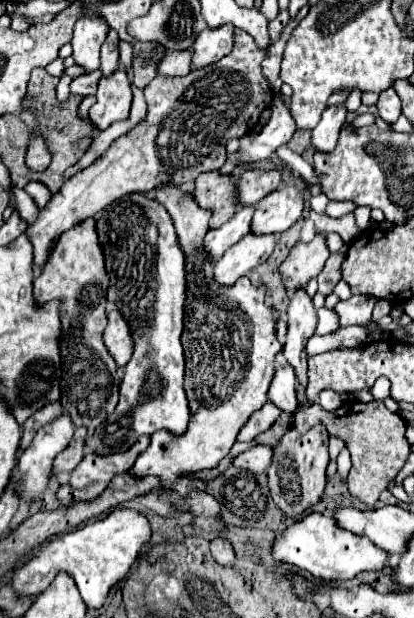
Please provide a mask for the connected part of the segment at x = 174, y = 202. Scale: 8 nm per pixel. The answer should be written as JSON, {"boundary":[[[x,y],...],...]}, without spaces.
{"boundary":[[[174,183],[160,185],[154,191],[154,199],[166,207],[170,213],[178,243],[186,257],[186,307],[184,307],[184,333],[182,345],[186,353],[186,393],[190,397],[192,419],[182,435],[172,435],[170,431],[156,431],[152,435],[150,447],[138,455],[130,473],[138,477],[156,475],[162,479],[162,489],[172,487],[172,481],[180,473],[196,473],[200,469],[214,469],[226,457],[230,447],[236,441],[240,427],[250,419],[254,411],[258,411],[268,401],[268,387],[274,377],[274,357],[282,351],[282,345],[276,339],[276,311],[272,305],[266,303],[268,287],[260,285],[254,287],[250,277],[240,277],[232,287],[220,285],[214,281],[214,263],[208,259],[204,251],[204,235],[208,233],[210,211],[202,209],[192,193],[182,191]]]}

